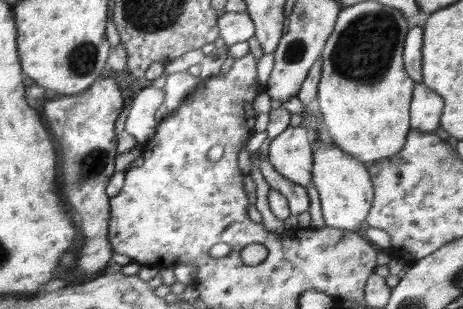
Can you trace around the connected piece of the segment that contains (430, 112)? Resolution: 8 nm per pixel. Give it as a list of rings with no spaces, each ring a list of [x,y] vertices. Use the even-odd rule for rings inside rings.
[[[423,82],[418,83],[413,94],[411,125],[415,130],[433,131],[439,127],[439,117],[442,117],[441,111],[445,111],[445,101],[437,93],[429,91]]]

